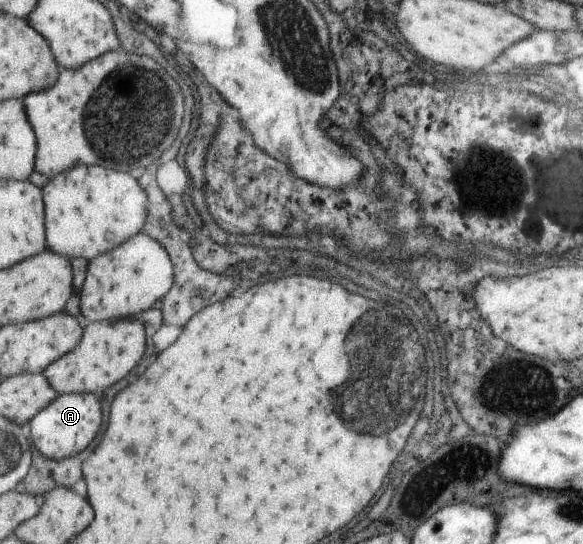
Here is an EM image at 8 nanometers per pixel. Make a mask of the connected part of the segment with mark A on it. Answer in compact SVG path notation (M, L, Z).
M95 393L61 394L48 409L44 409L30 424L35 447L50 459L65 460L78 455L98 437L104 425L102 398Z

